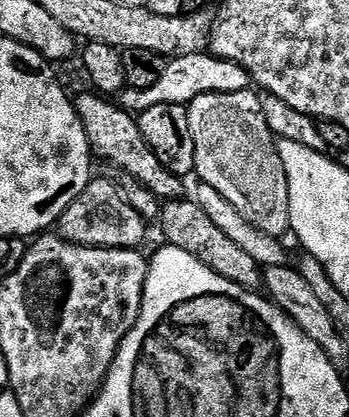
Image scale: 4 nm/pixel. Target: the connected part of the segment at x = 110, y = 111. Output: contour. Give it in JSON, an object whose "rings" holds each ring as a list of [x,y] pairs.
{"rings":[[[98,93],[91,95],[75,95],[73,102],[75,112],[85,129],[85,137],[89,141],[94,158],[104,159],[104,164],[120,167],[129,173],[129,177],[137,177],[149,193],[153,193],[160,201],[184,198],[184,180],[178,175],[171,175],[161,161],[157,161],[157,153],[149,149],[145,137],[139,128],[139,120],[132,112],[127,111],[118,102]]]}

